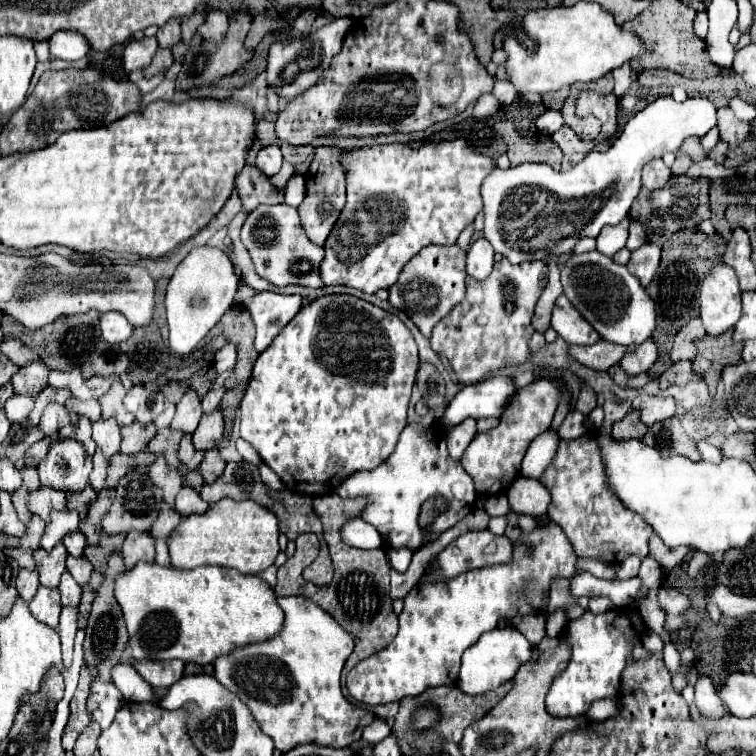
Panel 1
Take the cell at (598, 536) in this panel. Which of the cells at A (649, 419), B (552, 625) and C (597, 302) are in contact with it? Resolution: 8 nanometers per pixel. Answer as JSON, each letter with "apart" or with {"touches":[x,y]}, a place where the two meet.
{"A":"apart","B":"apart","C":"apart"}

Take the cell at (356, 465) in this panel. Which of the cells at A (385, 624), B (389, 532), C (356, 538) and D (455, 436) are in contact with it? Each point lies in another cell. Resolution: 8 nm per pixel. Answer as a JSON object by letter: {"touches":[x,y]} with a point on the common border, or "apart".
{"A":{"touches":[324,494]},"B":{"touches":[376,466]},"C":"apart","D":"apart"}

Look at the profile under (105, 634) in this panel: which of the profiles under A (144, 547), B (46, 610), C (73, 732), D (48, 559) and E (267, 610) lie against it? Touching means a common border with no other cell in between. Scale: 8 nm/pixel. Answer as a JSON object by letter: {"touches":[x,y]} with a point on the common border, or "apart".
{"A":{"touches":[123,560]},"B":"apart","C":{"touches":[89,687]},"D":"apart","E":{"touches":[120,607]}}

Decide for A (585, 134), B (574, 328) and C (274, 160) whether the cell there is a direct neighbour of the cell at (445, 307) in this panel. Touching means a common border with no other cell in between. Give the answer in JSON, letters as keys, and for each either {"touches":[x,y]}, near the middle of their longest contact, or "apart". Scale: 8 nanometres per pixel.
{"A":"apart","B":"apart","C":"apart"}

